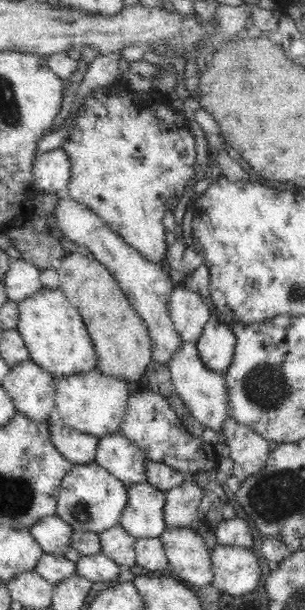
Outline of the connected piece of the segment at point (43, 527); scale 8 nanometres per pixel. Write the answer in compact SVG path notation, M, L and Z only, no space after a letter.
M57 514L38 519L31 527L31 535L44 553L64 555L72 547L72 527Z

